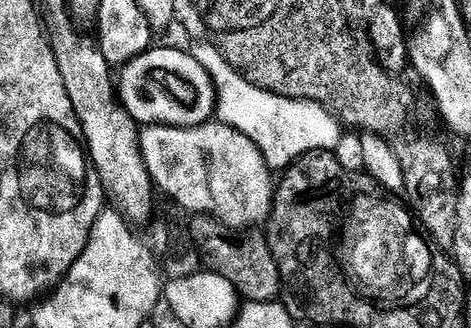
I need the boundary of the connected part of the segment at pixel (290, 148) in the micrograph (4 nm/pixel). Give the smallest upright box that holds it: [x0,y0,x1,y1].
[191,43,343,170]

